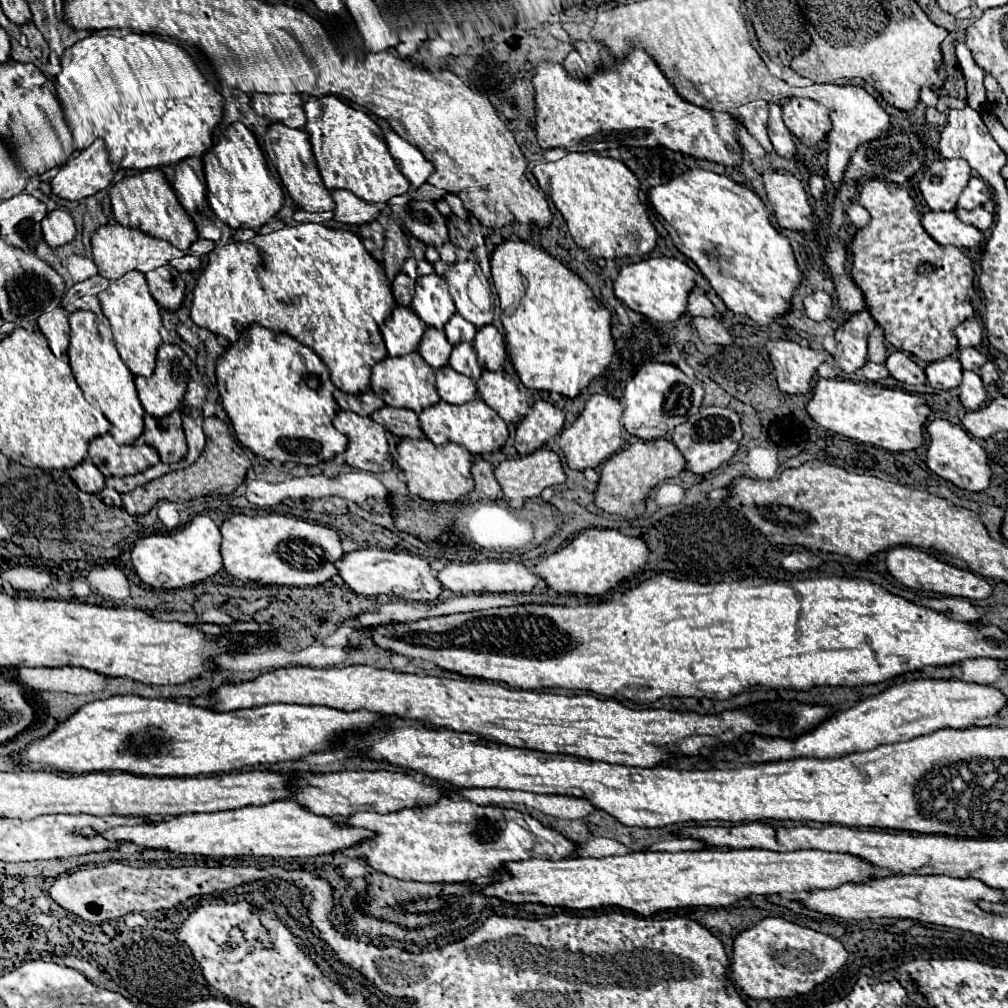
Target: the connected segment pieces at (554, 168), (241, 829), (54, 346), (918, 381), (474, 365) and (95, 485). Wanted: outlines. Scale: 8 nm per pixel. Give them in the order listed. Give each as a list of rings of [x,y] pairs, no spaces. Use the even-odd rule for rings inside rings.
[[[569,152],[564,159],[554,163],[540,163],[532,169],[534,177],[538,179],[540,189],[552,197],[556,209],[562,213],[568,231],[578,247],[582,247],[592,257],[616,259],[616,257],[634,257],[646,255],[656,247],[658,233],[650,223],[644,205],[638,199],[640,181],[636,175],[620,161],[612,157],[600,157],[595,152]]]
[[[286,799],[274,801],[262,807],[242,807],[218,813],[190,813],[162,819],[158,825],[136,825],[136,827],[114,827],[106,831],[106,839],[132,841],[148,849],[164,849],[176,853],[198,853],[208,857],[310,857],[330,855],[346,847],[354,847],[368,837],[376,837],[374,831],[340,825],[324,815],[314,815],[300,803]]]
[[[62,307],[42,313],[38,317],[38,327],[42,335],[48,339],[50,349],[56,357],[64,357],[68,343],[70,343],[70,327],[68,327],[68,315],[62,311]]]
[[[894,351],[888,359],[886,359],[886,367],[890,371],[890,375],[896,381],[902,381],[906,385],[924,385],[926,383],[926,375],[924,369],[918,367],[910,355],[902,353],[902,351]]]
[[[472,343],[454,345],[454,351],[450,355],[450,367],[474,381],[478,381],[482,375],[482,367],[478,365],[478,357]]]
[[[82,461],[80,465],[76,465],[70,475],[74,483],[86,493],[100,493],[104,489],[104,475],[90,461]]]

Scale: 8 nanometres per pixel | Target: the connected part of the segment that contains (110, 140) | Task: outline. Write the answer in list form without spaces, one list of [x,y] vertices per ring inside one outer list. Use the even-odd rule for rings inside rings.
[[[132,31],[122,35],[90,35],[68,47],[60,57],[60,65],[62,71],[56,77],[56,91],[78,151],[102,137],[112,163],[138,171],[176,165],[186,157],[210,151],[212,131],[222,119],[224,99],[206,83],[196,63],[182,47]]]

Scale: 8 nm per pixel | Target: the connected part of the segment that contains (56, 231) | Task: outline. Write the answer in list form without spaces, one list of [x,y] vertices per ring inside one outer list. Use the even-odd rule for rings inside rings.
[[[62,209],[50,211],[42,219],[42,235],[50,247],[60,247],[60,245],[70,243],[76,235],[72,215],[68,211],[62,211]]]

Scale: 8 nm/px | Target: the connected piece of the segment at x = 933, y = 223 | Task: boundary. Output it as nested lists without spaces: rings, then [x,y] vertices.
[[[926,211],[920,217],[920,221],[926,233],[940,245],[954,245],[958,249],[970,249],[970,247],[976,247],[984,239],[984,235],[976,227],[962,223],[954,215],[954,211],[950,213]]]

